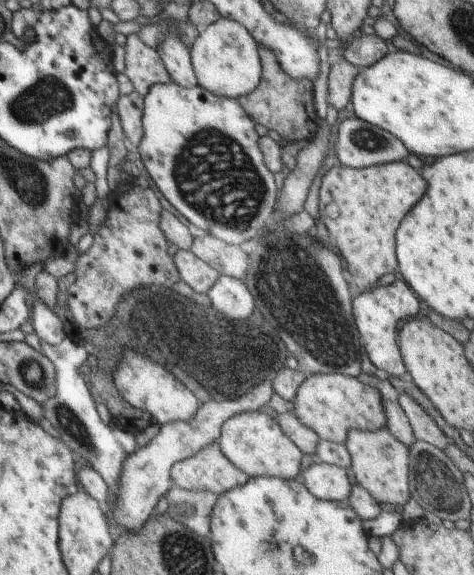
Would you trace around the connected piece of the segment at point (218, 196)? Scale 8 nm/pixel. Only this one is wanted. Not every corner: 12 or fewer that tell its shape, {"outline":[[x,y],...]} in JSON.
{"outline":[[152,85],[138,149],[199,229],[248,243],[280,191],[237,99]]}

